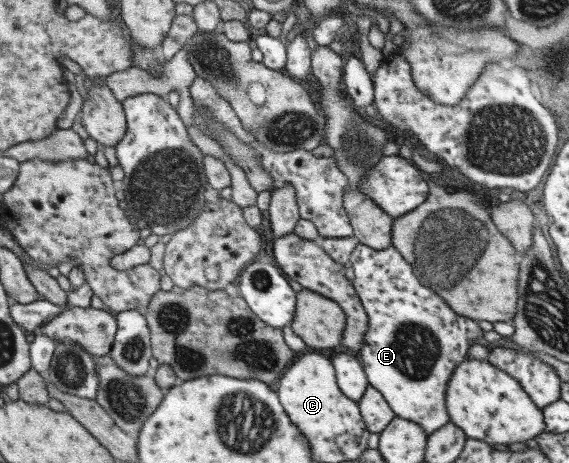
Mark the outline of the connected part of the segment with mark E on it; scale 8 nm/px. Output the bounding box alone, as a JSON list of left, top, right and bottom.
[349,243,483,435]

